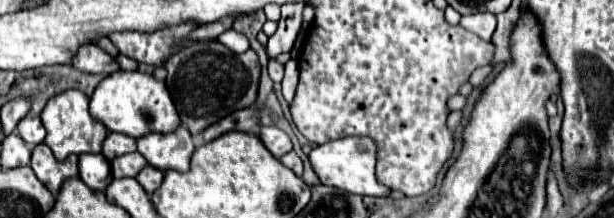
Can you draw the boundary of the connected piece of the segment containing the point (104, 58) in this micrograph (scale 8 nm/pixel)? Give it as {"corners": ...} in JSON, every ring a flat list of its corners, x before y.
{"corners":[[83,44,77,54,71,60,71,66,75,66,81,72,89,72,89,74,103,74,109,76,113,72,119,70,115,58,111,58,105,50,97,48,95,44]]}

